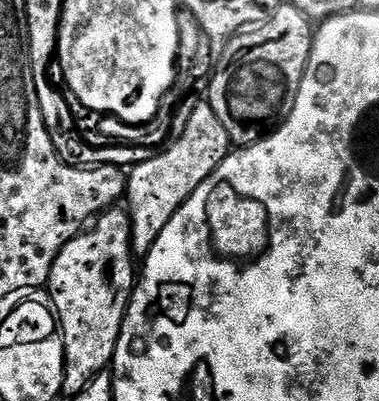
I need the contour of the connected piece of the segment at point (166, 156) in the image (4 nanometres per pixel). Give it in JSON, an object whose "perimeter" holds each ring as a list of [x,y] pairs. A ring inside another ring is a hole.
{"perimeter":[[[207,103],[193,107],[192,114],[184,121],[184,130],[178,133],[176,142],[174,137],[167,147],[153,152],[156,153],[153,157],[145,156],[139,165],[131,166],[126,177],[126,212],[132,219],[132,251],[140,259],[148,256],[150,247],[154,247],[158,235],[162,235],[162,227],[174,219],[186,199],[194,195],[196,188],[228,158],[233,148],[226,127],[222,127],[218,115],[214,115],[214,107]]]}

